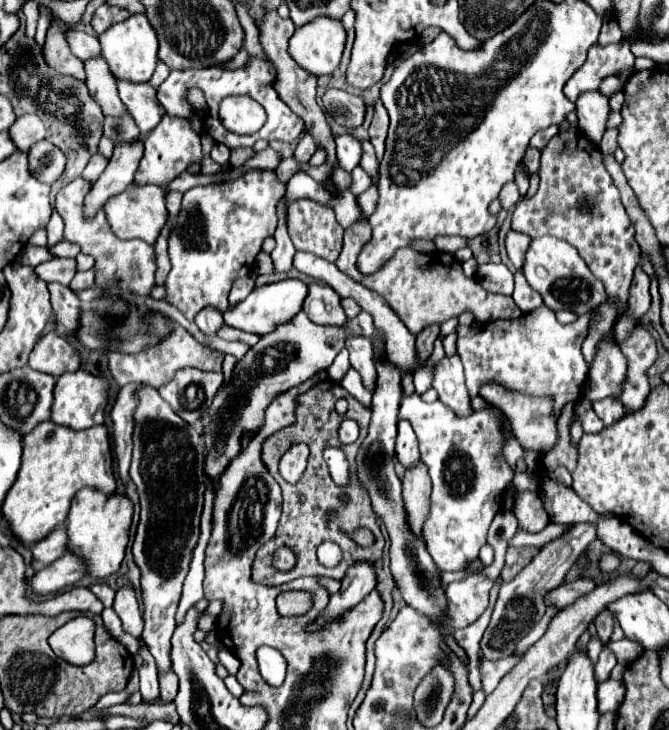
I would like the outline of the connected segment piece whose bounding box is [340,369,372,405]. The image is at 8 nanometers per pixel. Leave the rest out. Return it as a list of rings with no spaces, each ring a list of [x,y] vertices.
[[[350,369],[350,371],[344,375],[344,379],[340,381],[340,385],[342,385],[344,389],[348,389],[350,395],[354,395],[356,399],[360,399],[360,403],[366,403],[366,405],[370,403],[372,391],[368,391],[368,389],[364,387],[362,377],[360,377],[360,373],[356,373],[356,369]]]

